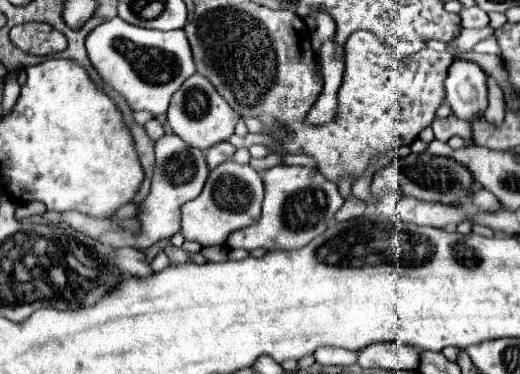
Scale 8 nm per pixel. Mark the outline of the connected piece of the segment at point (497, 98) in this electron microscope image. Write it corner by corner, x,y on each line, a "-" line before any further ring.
489,78
489,108
487,108
487,120
489,122
503,122
503,102
501,102
501,90
495,84
493,78

